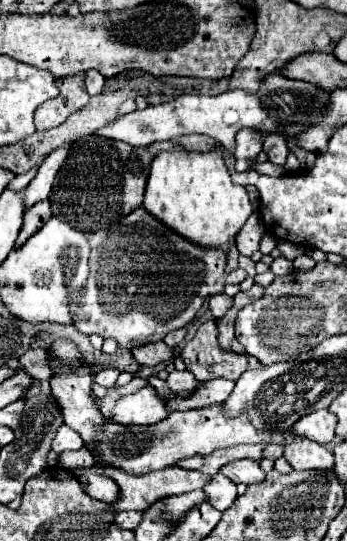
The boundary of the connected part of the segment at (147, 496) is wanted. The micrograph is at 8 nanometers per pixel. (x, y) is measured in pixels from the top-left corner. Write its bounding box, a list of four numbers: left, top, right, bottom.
[102,467,212,511]

